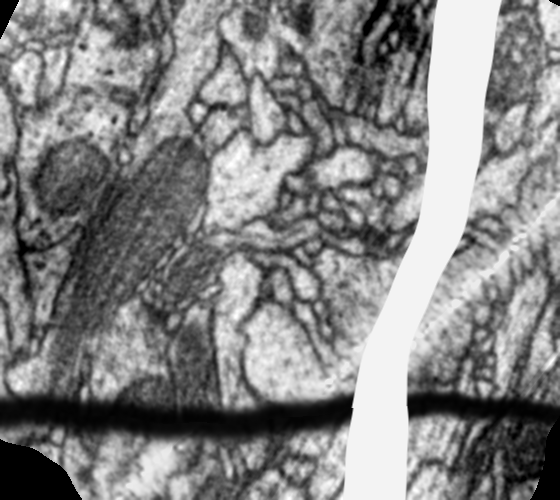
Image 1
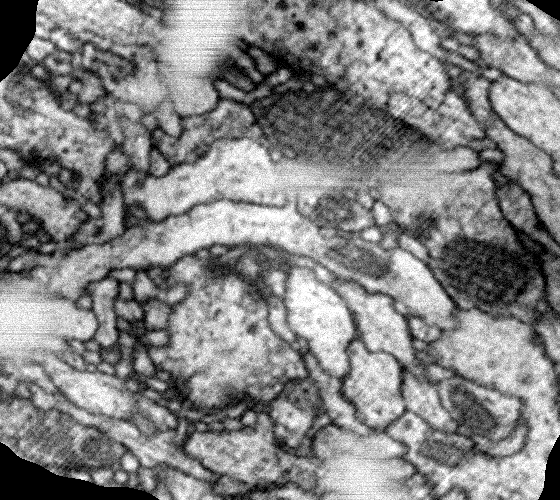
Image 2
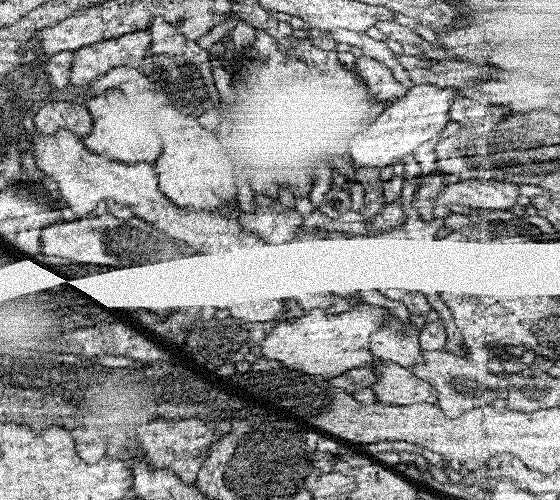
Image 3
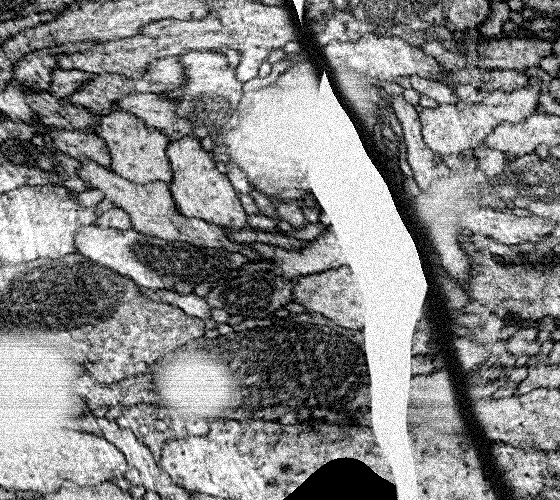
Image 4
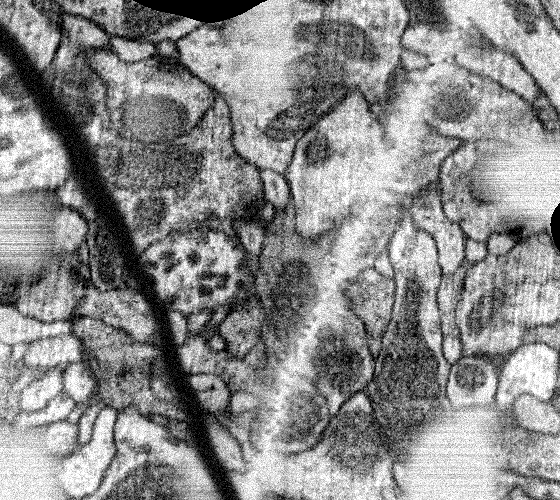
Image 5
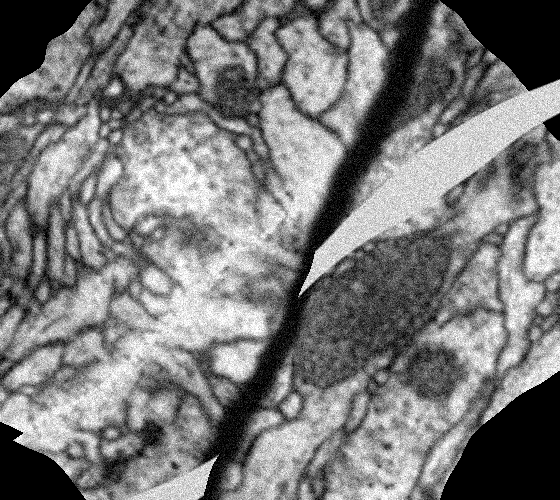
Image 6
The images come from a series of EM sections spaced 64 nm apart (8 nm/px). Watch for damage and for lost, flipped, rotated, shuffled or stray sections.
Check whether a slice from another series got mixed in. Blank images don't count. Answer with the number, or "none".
5

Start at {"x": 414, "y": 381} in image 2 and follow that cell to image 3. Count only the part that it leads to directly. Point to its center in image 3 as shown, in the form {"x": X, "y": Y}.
{"x": 49, "y": 119}

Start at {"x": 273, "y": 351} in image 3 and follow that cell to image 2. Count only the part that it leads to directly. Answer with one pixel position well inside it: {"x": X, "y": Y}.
{"x": 241, "y": 170}

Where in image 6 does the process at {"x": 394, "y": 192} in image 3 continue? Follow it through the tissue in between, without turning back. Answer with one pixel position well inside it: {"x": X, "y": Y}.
{"x": 152, "y": 279}

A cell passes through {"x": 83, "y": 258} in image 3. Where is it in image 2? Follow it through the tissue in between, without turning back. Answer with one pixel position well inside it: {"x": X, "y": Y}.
{"x": 408, "y": 279}

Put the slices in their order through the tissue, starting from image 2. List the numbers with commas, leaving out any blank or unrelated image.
2, 4, 6, 1, 3

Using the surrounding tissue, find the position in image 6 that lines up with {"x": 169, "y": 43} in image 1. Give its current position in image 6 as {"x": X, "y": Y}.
{"x": 303, "y": 477}

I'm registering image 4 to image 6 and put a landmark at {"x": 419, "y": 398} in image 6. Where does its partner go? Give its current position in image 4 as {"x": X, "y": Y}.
{"x": 274, "y": 462}

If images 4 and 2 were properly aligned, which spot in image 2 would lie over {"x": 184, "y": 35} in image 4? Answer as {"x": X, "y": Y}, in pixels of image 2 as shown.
{"x": 312, "y": 478}

